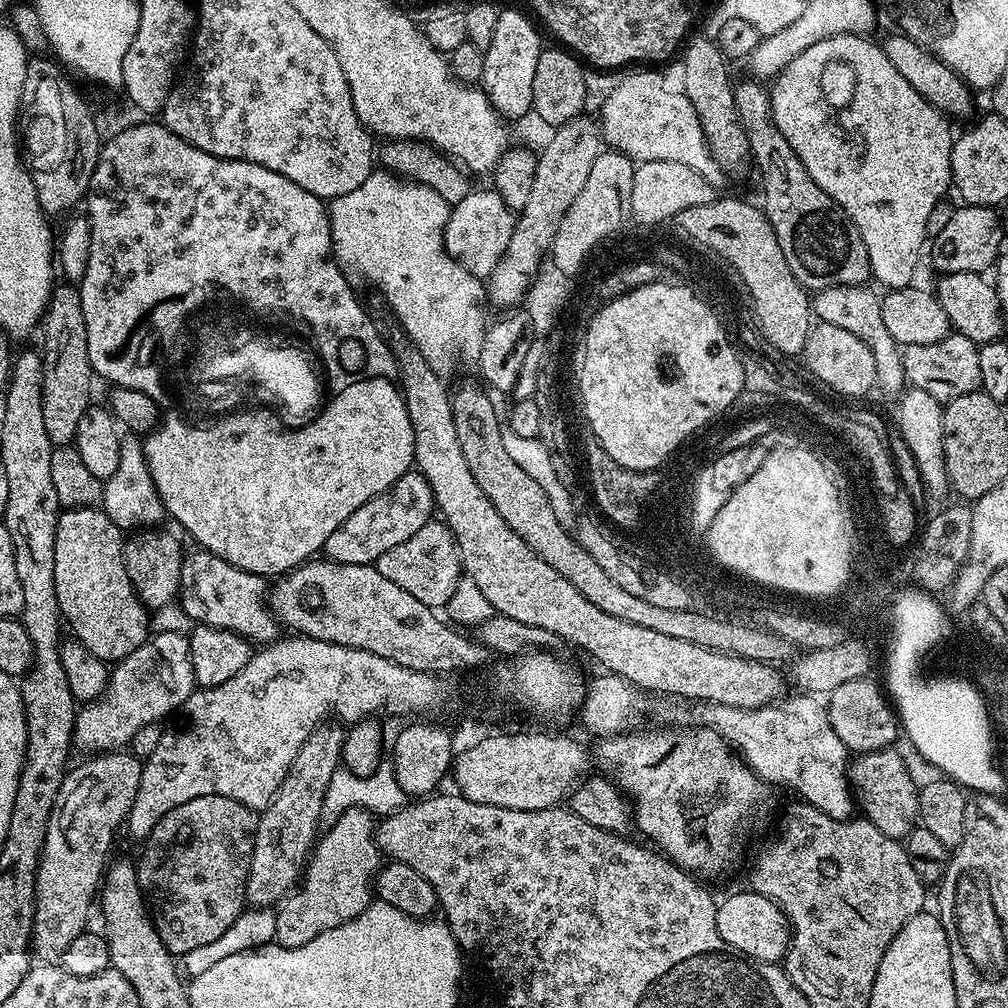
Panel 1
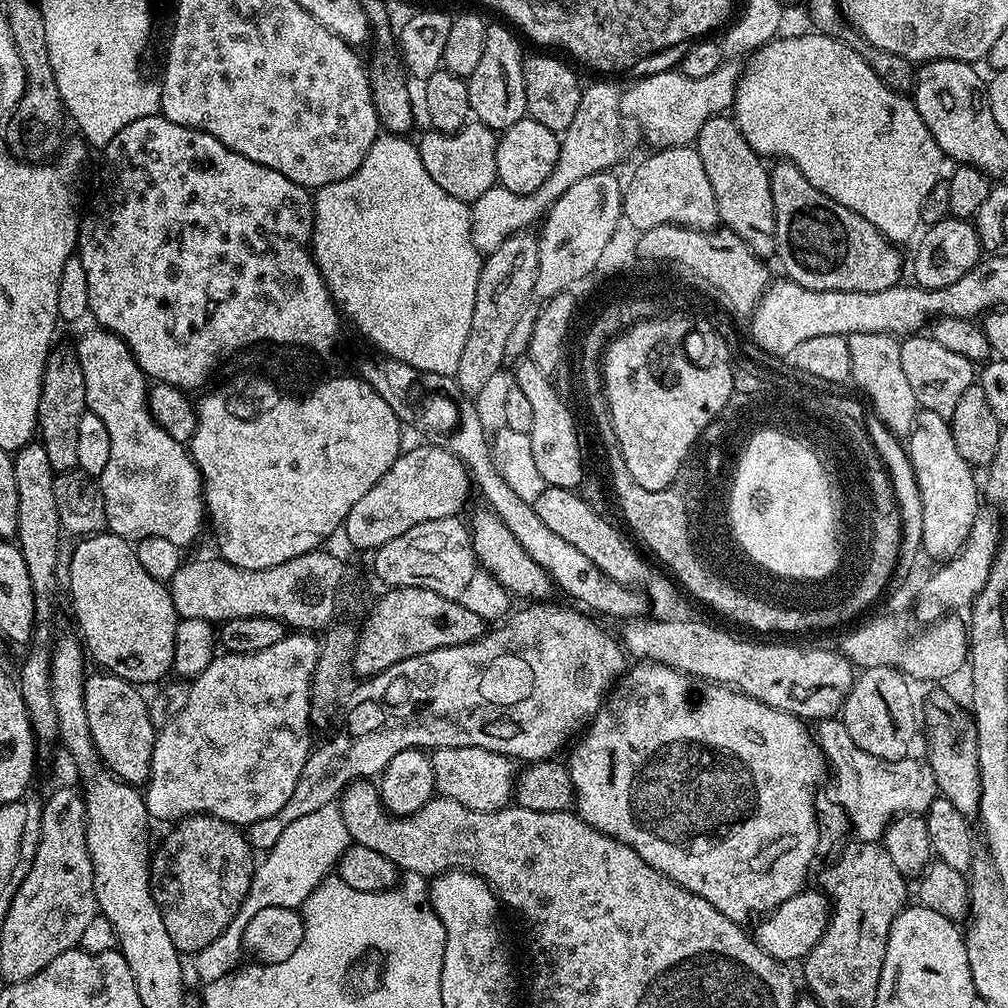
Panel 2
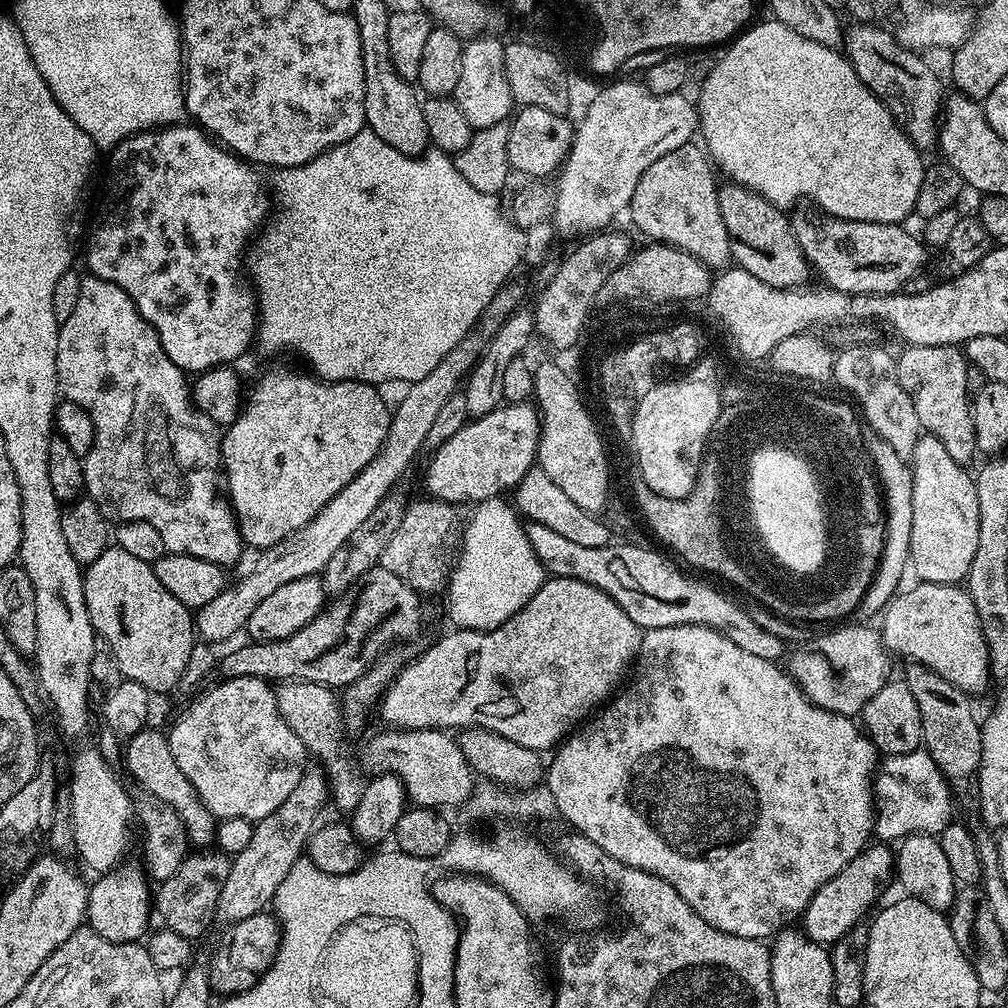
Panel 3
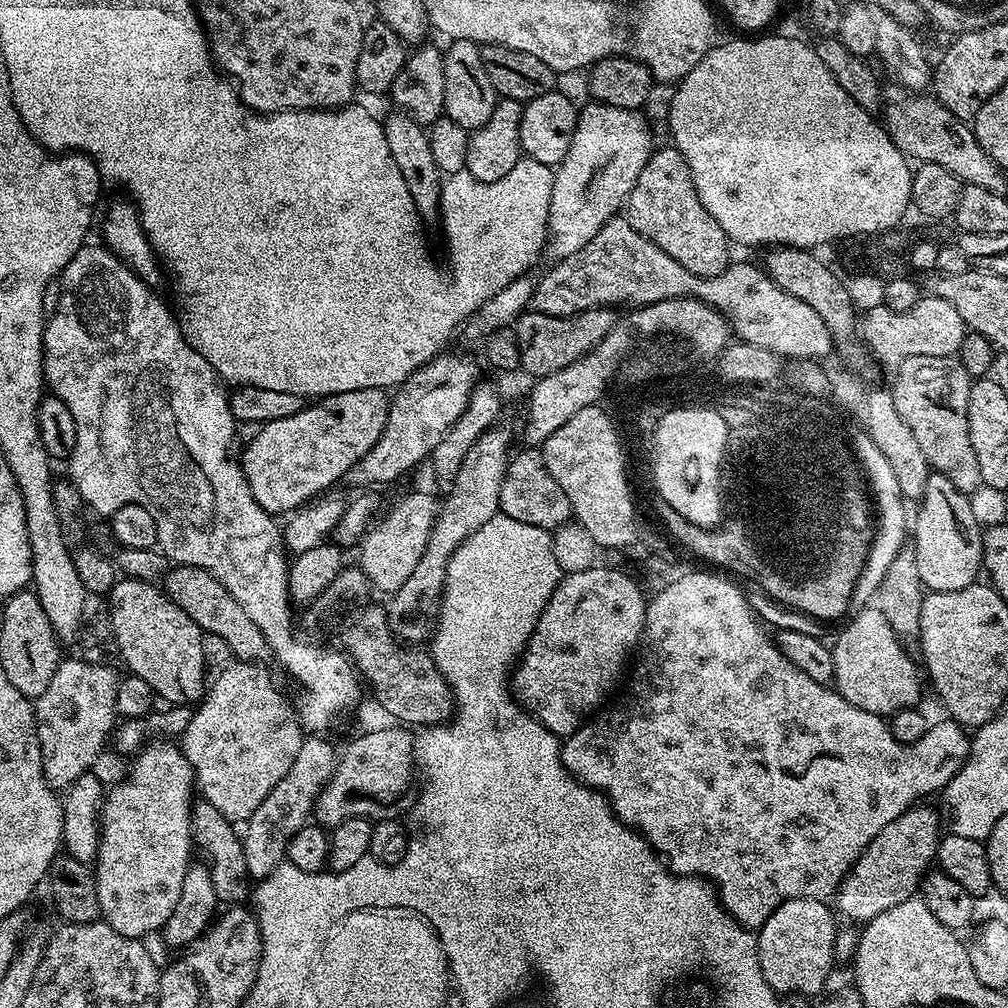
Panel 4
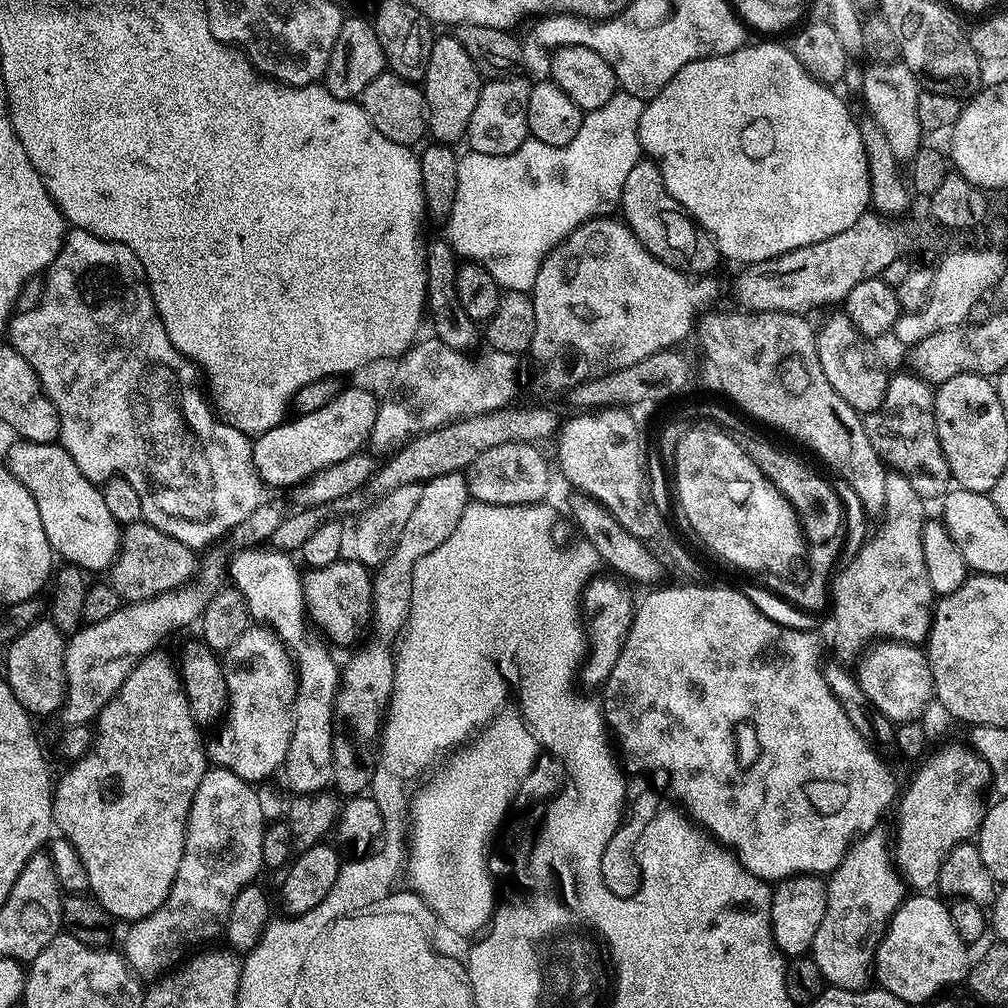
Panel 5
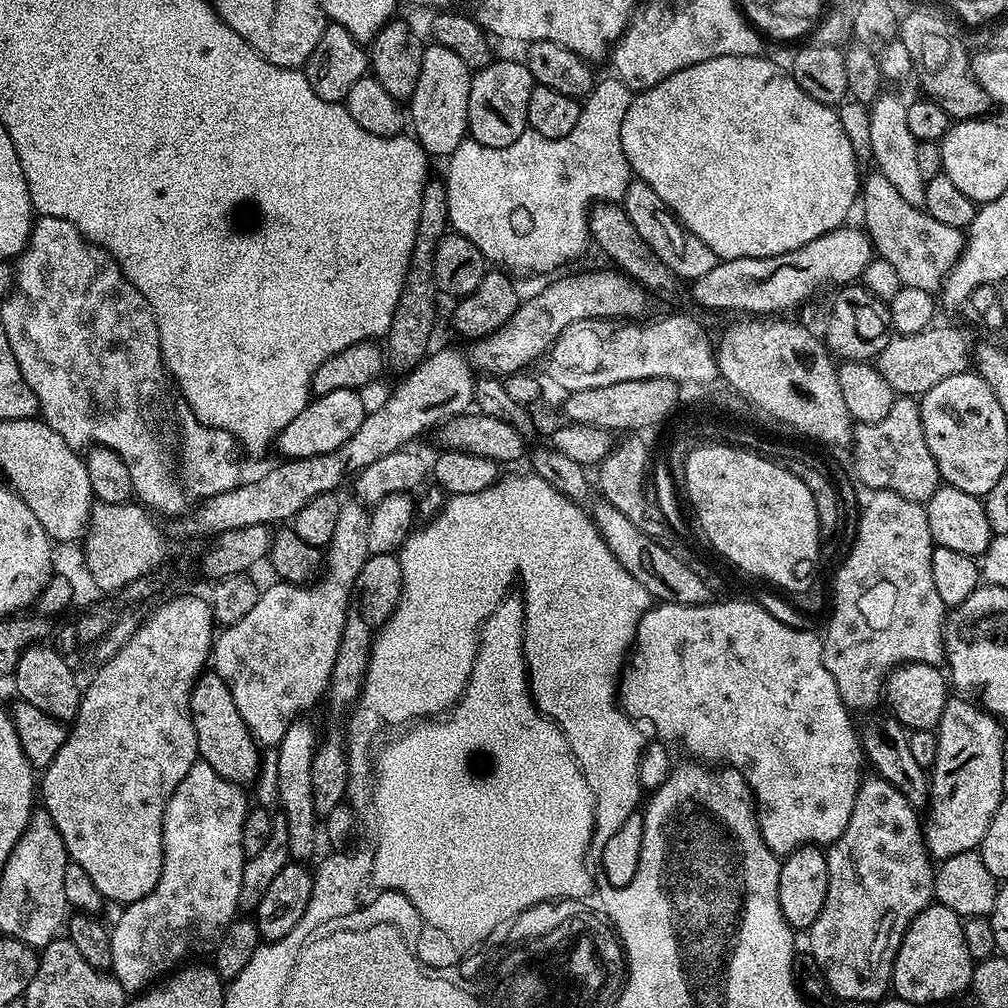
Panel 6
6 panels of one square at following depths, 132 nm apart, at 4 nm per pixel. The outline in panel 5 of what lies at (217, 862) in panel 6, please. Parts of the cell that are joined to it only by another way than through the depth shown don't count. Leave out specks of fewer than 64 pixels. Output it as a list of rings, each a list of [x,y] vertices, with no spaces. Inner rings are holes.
[[[215,766],[209,767],[202,782],[198,782],[198,794],[194,794],[194,802],[190,806],[184,853],[182,862],[178,862],[174,886],[170,886],[166,902],[162,902],[162,906],[158,906],[154,914],[135,921],[129,927],[132,929],[124,936],[122,955],[127,960],[128,967],[141,981],[152,982],[173,971],[193,950],[212,942],[207,940],[214,939],[216,935],[219,937],[225,931],[230,908],[236,896],[243,887],[251,885],[257,879],[255,876],[262,872],[262,838],[266,819],[264,820],[264,804],[252,788],[255,787],[249,781],[238,778],[230,770]]]

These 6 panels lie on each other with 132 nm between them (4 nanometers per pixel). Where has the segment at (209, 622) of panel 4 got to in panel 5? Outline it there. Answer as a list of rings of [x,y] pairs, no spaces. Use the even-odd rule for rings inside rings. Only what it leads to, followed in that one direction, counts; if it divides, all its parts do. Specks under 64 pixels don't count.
[[[141,522],[127,525],[120,538],[120,553],[110,569],[112,588],[124,602],[154,599],[164,592],[181,589],[198,572],[196,556],[192,552],[195,551],[189,545],[162,534],[153,524]]]

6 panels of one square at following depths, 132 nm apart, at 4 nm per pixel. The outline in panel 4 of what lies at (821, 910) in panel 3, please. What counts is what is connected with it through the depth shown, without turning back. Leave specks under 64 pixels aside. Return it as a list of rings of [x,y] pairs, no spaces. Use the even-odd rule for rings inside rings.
[[[924,806],[907,808],[901,816],[894,818],[894,822],[890,822],[890,826],[882,826],[882,830],[878,830],[876,837],[852,864],[834,896],[835,911],[848,919],[845,921],[873,920],[878,918],[878,914],[913,899],[919,893],[921,882],[936,860],[936,848],[942,839],[940,820],[935,810],[920,807]]]

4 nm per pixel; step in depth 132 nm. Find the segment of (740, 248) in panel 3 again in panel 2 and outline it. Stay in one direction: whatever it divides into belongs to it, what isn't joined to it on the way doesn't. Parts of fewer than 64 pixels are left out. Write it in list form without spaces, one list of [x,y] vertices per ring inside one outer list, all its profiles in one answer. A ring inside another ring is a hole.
[[[728,114],[712,116],[697,134],[694,147],[698,158],[702,158],[706,178],[710,178],[710,187],[714,189],[720,224],[738,234],[738,238],[742,238],[742,242],[746,242],[756,256],[775,257],[776,215],[774,198],[770,194],[770,168],[752,149],[750,142],[746,142],[740,125]]]

